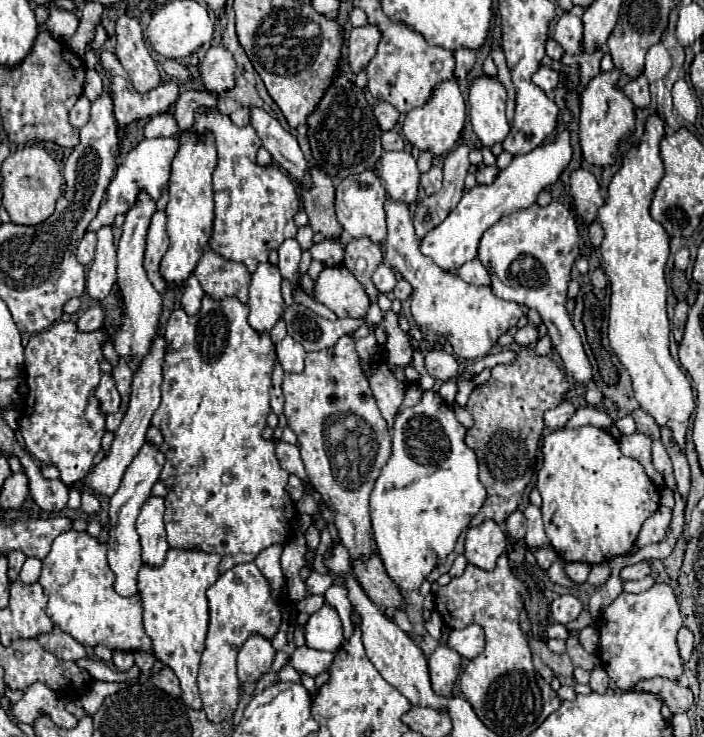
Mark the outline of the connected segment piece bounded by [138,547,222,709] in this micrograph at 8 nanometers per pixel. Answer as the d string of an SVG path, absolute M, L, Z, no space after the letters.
M170 547L160 567L142 565L138 573L138 591L144 603L144 629L152 639L154 655L176 673L182 685L182 701L192 709L202 709L196 675L208 633L206 589L218 579L220 559L218 553Z

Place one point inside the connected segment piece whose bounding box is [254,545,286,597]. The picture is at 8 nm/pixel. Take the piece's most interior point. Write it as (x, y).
(268, 561)

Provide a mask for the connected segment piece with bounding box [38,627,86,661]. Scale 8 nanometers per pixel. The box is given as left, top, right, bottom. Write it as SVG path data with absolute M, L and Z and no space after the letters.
M54 627L52 633L40 635L38 641L46 651L54 653L58 659L64 661L76 661L86 657L86 649L78 641L74 641L68 633L64 633L60 627Z

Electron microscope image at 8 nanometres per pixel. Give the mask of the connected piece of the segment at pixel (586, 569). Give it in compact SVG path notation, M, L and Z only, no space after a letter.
M572 562L566 565L566 575L572 581L576 581L576 583L584 583L586 577L588 577L588 573L590 573L590 565L586 565L586 563Z

